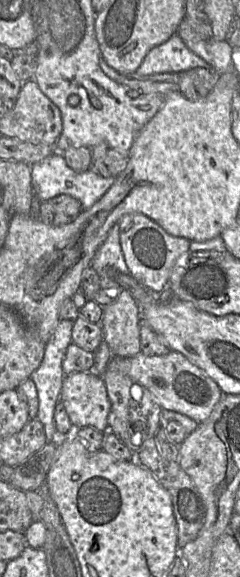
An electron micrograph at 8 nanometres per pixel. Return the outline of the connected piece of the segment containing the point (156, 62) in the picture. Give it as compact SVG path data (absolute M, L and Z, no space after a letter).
M178 34L152 48L136 71L141 76L178 73L194 68L205 68L211 73L214 68L193 53Z

